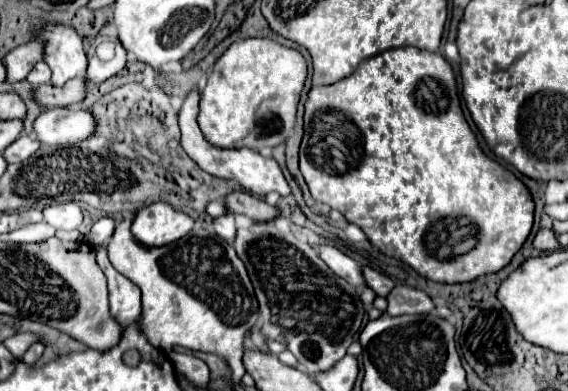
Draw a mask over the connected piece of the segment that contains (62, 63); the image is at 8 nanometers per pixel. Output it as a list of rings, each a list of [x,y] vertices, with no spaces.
[[[37,21],[31,25],[31,37],[43,43],[43,61],[53,73],[53,85],[61,87],[69,79],[85,75],[87,57],[83,41],[71,25]]]

